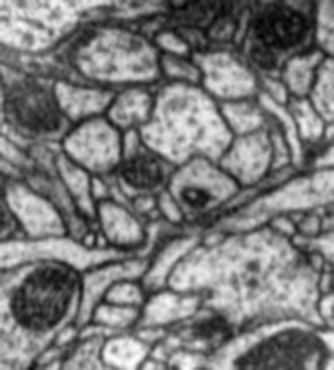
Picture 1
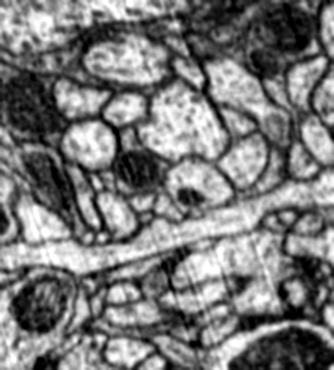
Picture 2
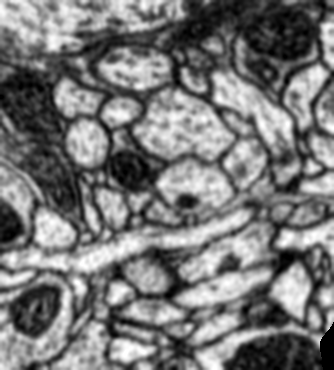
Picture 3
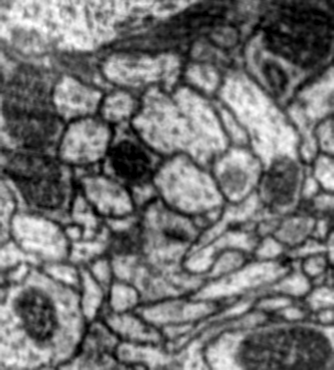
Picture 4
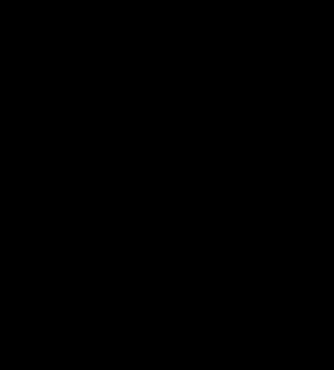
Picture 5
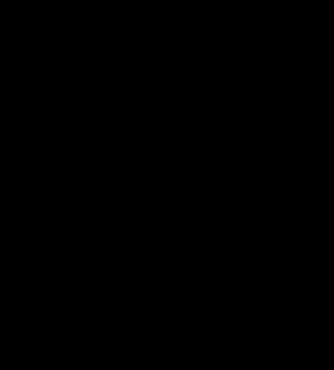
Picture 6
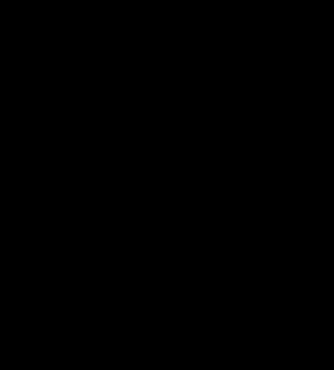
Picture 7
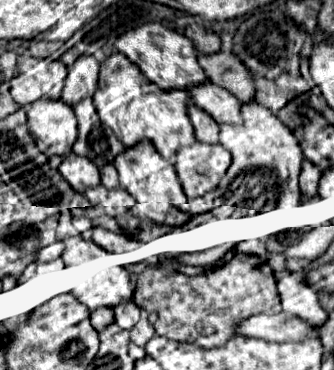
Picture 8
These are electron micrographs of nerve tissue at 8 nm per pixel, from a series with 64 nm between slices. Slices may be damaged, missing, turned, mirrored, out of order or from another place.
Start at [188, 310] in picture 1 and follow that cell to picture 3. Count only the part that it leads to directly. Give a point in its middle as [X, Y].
[209, 294]

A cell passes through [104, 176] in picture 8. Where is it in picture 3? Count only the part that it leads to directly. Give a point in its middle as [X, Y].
[136, 200]

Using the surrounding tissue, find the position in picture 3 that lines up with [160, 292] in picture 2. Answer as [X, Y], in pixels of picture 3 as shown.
[159, 292]

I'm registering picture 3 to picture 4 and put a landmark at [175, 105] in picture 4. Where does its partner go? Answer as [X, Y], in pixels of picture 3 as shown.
[177, 110]

